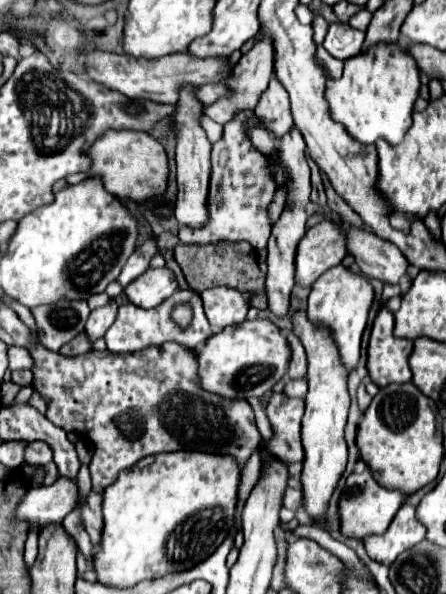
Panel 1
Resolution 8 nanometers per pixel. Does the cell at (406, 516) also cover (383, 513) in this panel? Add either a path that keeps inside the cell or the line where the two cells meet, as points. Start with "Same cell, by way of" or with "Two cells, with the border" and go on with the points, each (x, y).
Two cells, with the border (363, 539), (371, 535), (384, 534), (392, 523), (396, 512), (398, 512), (406, 500)

